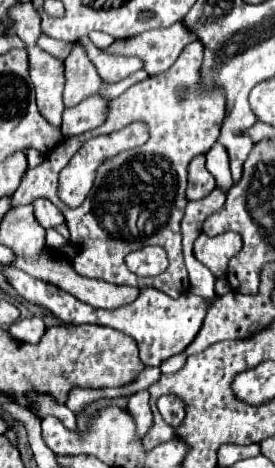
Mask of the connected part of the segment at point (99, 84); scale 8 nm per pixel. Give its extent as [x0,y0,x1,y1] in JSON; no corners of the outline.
[63,43,146,107]

